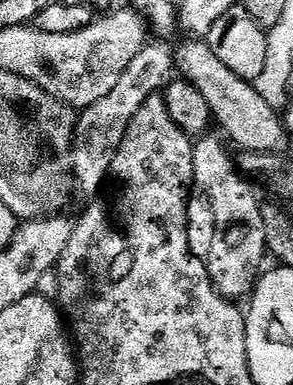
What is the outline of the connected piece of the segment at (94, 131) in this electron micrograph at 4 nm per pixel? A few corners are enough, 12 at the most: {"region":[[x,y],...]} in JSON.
{"region":[[151,41],[116,88],[77,115],[77,189],[103,189],[144,100],[175,73],[175,51]]}

